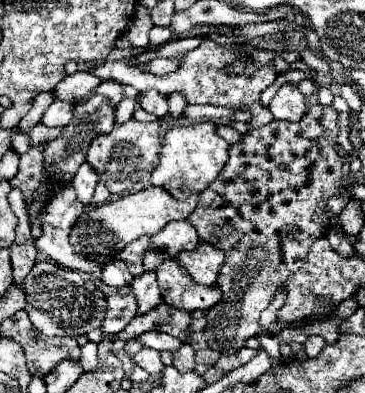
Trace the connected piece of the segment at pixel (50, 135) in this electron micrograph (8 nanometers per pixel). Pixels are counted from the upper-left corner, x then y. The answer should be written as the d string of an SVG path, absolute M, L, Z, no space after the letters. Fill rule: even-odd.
M36 125L32 131L30 131L30 147L38 145L38 143L44 143L48 139L56 139L60 137L62 129L52 129L52 127L46 127L46 125Z

